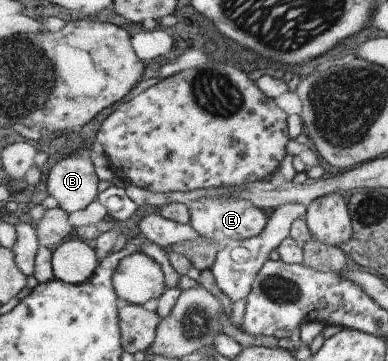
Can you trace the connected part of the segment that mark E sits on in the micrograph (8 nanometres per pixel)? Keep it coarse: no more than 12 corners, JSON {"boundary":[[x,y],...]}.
{"boundary":[[229,196],[189,203],[191,226],[224,245],[259,236],[269,217]]}

